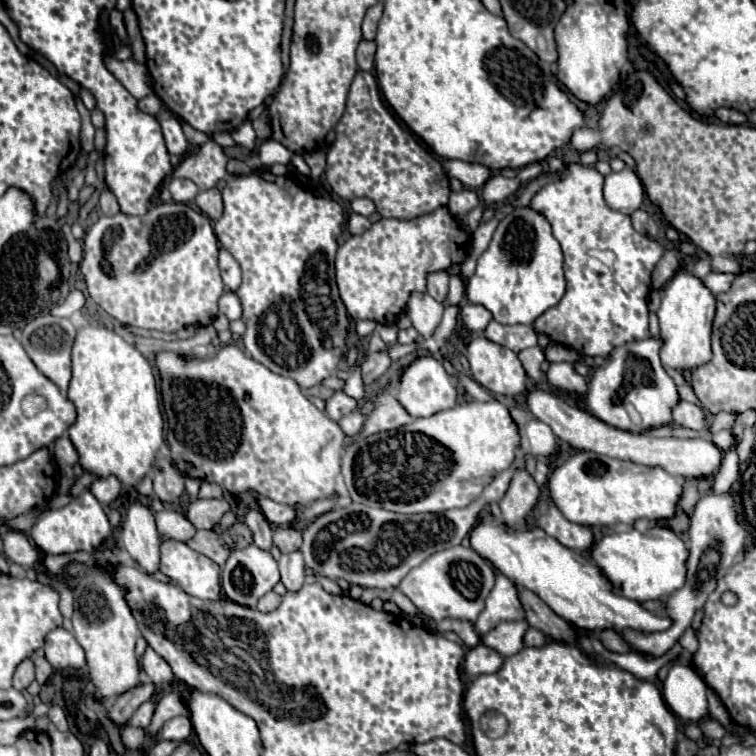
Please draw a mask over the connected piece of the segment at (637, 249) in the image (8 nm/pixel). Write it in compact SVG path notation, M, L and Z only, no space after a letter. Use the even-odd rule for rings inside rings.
M571 162L565 166L559 178L547 182L541 190L535 192L527 208L543 214L553 228L553 236L559 240L563 256L565 256L565 280L567 292L557 306L547 310L535 322L537 332L545 332L553 342L571 346L577 350L577 344L583 344L583 354L587 356L607 356L613 346L625 344L631 340L643 340L649 336L649 308L648 296L651 290L651 272L659 258L663 256L663 246L639 232L631 226L631 218L617 210L611 210L603 200L603 182L605 176L599 174L593 166L583 166ZM593 250L597 252L613 252L615 262L613 268L603 264L599 258L591 256Z

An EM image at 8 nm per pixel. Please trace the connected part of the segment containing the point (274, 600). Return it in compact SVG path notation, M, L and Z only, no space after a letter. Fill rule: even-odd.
M267 592L267 594L259 600L257 610L261 610L261 612L271 612L271 610L275 610L275 608L279 606L279 602L281 602L281 596L279 596L279 594Z

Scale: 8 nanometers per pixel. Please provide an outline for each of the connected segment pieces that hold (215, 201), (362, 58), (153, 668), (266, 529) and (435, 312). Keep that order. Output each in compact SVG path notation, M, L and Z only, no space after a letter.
M217 188L211 190L203 190L197 194L195 204L199 206L199 210L203 214L207 214L211 220L219 220L219 216L223 214L223 200L221 200L221 192Z
M361 40L359 48L357 48L357 66L359 66L359 70L371 72L373 70L373 56L375 56L375 42Z
M147 646L143 658L141 658L141 668L145 672L145 676L155 682L155 684L169 684L173 680L173 672L171 672L171 666L151 648Z
M247 508L245 522L253 530L253 536L255 536L253 544L259 546L259 548L263 548L263 550L269 550L271 544L273 544L273 540L271 540L273 530L271 530L271 524L267 522L267 518L261 512L257 512L253 508Z
M413 292L409 296L407 308L405 308L405 312L409 314L409 318L413 322L413 328L423 338L431 336L433 330L439 326L441 316L443 316L443 310L445 310L445 304L443 302L437 302L435 298L431 298L425 292Z

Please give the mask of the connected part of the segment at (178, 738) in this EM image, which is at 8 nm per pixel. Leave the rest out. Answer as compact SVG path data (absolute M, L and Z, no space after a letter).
M177 716L177 718L171 718L169 722L165 722L165 726L161 730L161 738L171 740L171 742L185 742L191 736L191 732L193 732L193 728L191 728L189 716Z

